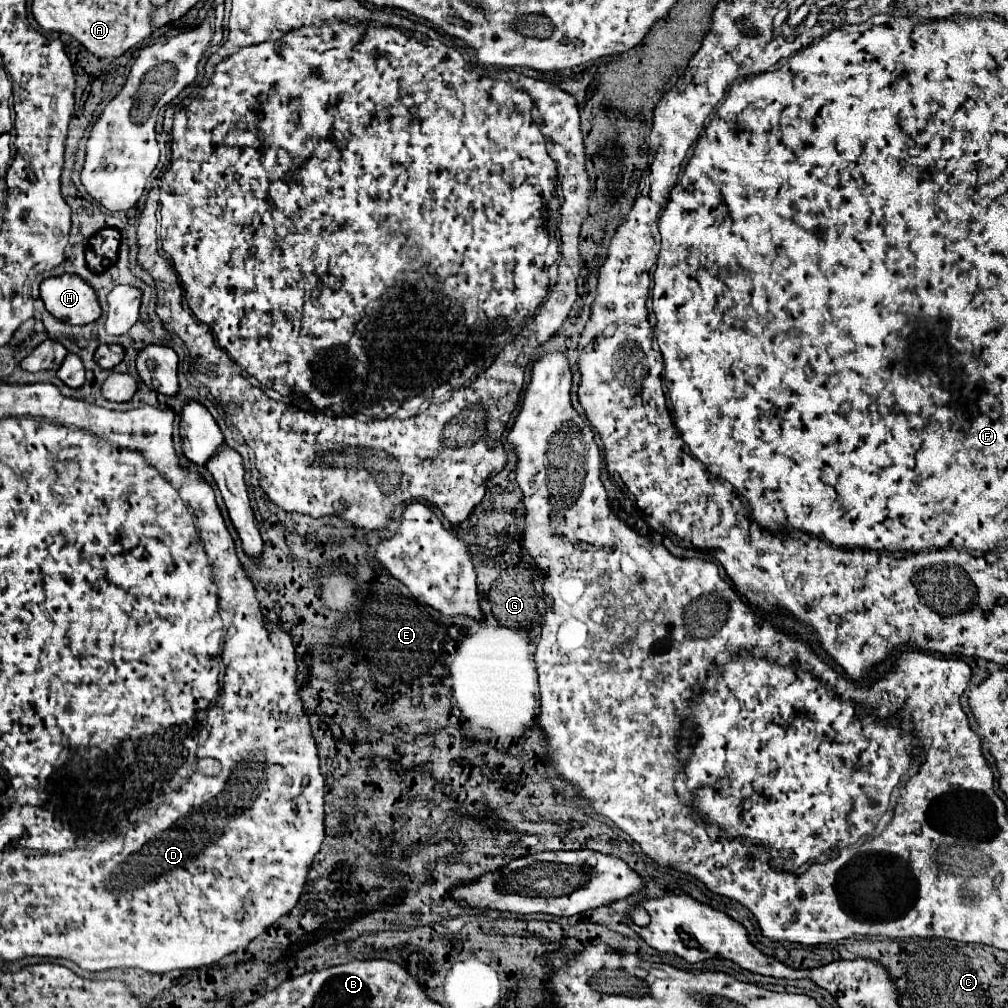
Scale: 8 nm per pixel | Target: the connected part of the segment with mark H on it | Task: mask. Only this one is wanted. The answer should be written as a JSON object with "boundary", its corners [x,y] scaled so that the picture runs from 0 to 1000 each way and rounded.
{"boundary":[[[74,272],[43,278],[41,298],[51,313],[70,323],[84,323],[100,313],[94,288]]]}

